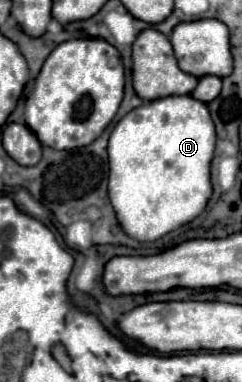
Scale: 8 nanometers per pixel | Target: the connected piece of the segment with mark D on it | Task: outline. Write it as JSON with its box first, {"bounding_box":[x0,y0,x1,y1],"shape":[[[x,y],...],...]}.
{"bounding_box":[109,95,215,241],"shape":[[[171,95],[143,103],[129,111],[111,131],[109,137],[109,199],[117,213],[117,221],[129,237],[139,241],[155,241],[169,231],[195,219],[211,197],[209,167],[215,149],[215,125],[203,101],[191,95]]]}

